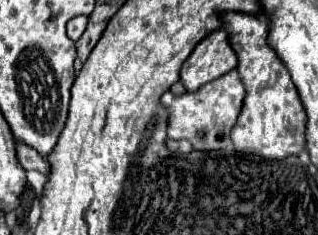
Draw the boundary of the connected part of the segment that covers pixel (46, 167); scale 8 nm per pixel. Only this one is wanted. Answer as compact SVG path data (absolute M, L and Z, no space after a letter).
M16 141L16 155L18 155L18 163L24 169L36 169L44 177L50 175L50 163L48 163L48 159L44 159L40 153L32 151L32 147L28 147L26 143Z

